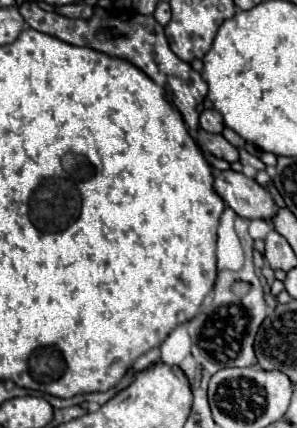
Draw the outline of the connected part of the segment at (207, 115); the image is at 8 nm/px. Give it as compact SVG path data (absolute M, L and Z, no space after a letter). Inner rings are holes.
M214 109L202 111L202 115L200 115L200 129L208 131L208 133L222 133L222 129L224 129L222 115L218 111L214 111Z

